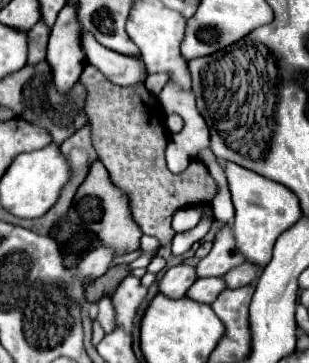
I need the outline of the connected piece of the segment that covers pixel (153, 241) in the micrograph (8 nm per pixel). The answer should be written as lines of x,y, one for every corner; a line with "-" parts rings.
144,235
144,237
142,237
142,245
140,245
140,251
142,251
142,253
140,253
140,257
138,257
134,263
130,263
130,269
136,269
136,267
148,267
148,263
150,263
152,257
156,255
158,247
160,247
160,243
158,243
156,237

